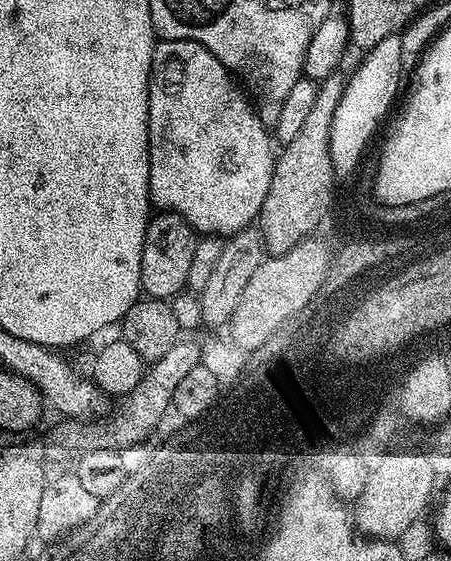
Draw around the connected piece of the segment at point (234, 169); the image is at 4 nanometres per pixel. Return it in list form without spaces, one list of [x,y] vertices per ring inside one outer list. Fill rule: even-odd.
[[[161,39],[153,47],[148,79],[148,153],[150,198],[157,209],[176,212],[205,237],[227,238],[241,232],[259,217],[262,202],[266,202],[276,169],[272,144],[269,125],[260,121],[253,101],[206,46],[193,40]]]

